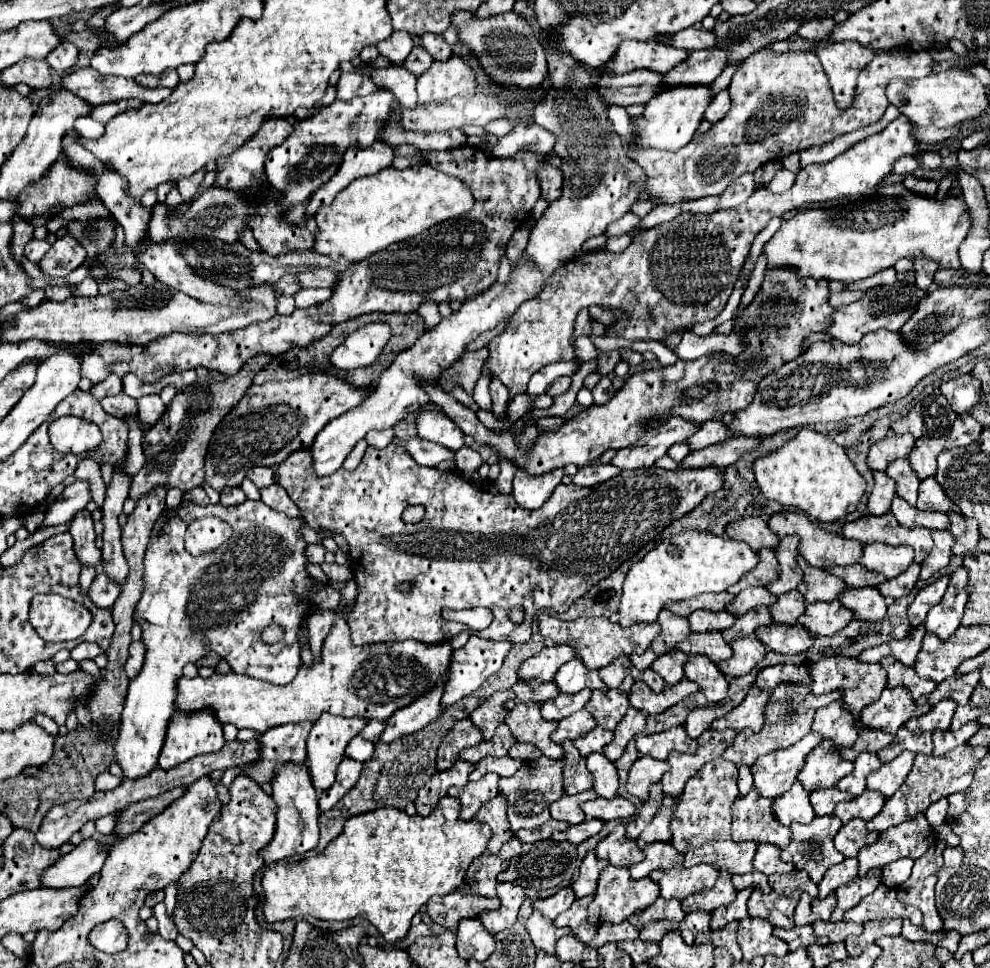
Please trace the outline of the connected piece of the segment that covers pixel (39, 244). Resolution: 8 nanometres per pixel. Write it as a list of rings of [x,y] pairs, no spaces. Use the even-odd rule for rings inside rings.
[[[32,240],[26,244],[26,252],[24,256],[30,260],[30,262],[40,262],[42,256],[48,252],[50,244],[46,240]]]

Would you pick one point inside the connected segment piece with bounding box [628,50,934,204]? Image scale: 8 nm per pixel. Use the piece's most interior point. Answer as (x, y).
(782, 103)

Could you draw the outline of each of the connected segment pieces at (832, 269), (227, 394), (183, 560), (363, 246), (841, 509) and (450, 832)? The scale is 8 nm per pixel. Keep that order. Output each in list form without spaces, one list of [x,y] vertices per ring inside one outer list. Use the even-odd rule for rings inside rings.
[[[904,184],[882,186],[882,202],[866,200],[836,208],[802,210],[786,220],[766,242],[768,266],[792,266],[802,276],[840,280],[844,284],[892,268],[900,258],[926,256],[942,268],[960,268],[958,246],[972,228],[966,202],[956,196],[930,198],[908,190]]]
[[[262,352],[250,358],[236,374],[224,376],[222,382],[214,382],[214,380],[194,382],[190,386],[180,388],[174,400],[166,406],[162,418],[144,434],[142,446],[144,446],[146,462],[140,468],[140,472],[132,478],[130,496],[138,500],[142,494],[146,494],[146,490],[152,490],[154,486],[179,488],[184,493],[201,486],[204,482],[204,458],[214,428],[242,400],[242,394],[246,394],[246,390],[250,388],[254,374],[264,366],[268,366],[270,362],[272,356]]]
[[[246,500],[238,506],[222,506],[222,504],[208,504],[208,506],[200,506],[196,502],[180,502],[180,506],[176,508],[168,508],[160,514],[160,518],[154,522],[154,528],[152,528],[150,535],[150,544],[148,544],[148,550],[146,550],[146,564],[144,564],[144,592],[142,592],[142,600],[138,602],[136,610],[134,610],[134,622],[140,624],[142,628],[142,642],[144,642],[144,648],[146,648],[146,656],[144,656],[144,666],[140,670],[140,674],[130,680],[130,686],[128,686],[128,696],[126,696],[126,704],[124,704],[124,710],[122,710],[122,726],[120,726],[120,736],[118,736],[118,742],[116,742],[116,760],[118,764],[122,766],[124,770],[124,776],[126,778],[138,778],[138,776],[144,776],[148,774],[154,766],[156,766],[156,760],[158,760],[158,754],[160,754],[160,748],[164,744],[164,734],[166,734],[166,728],[168,728],[168,722],[172,718],[172,714],[176,712],[176,696],[178,696],[178,678],[182,676],[182,668],[184,664],[188,662],[196,662],[198,658],[204,656],[204,652],[208,650],[214,650],[220,658],[224,658],[232,672],[236,674],[246,674],[246,676],[252,676],[252,678],[262,678],[262,680],[268,680],[268,682],[274,682],[274,684],[288,684],[296,672],[298,672],[298,666],[300,666],[300,644],[298,644],[298,632],[304,624],[304,618],[306,614],[310,612],[310,592],[308,592],[308,574],[304,570],[304,564],[306,564],[306,558],[304,558],[304,548],[306,548],[306,542],[302,540],[302,536],[298,534],[298,528],[304,524],[304,518],[286,518],[284,514],[278,514],[276,510],[268,508],[268,506],[262,506],[262,502],[254,502],[254,500]],[[202,516],[218,516],[222,520],[226,520],[234,534],[230,538],[230,542],[226,542],[226,546],[220,546],[218,550],[214,550],[214,554],[206,554],[206,556],[190,556],[184,548],[184,536],[186,528],[190,522],[202,518]],[[270,624],[280,624],[284,628],[284,638],[278,642],[278,644],[266,644],[262,642],[260,634],[266,626]]]
[[[430,164],[404,170],[388,166],[378,174],[350,182],[350,186],[346,186],[330,206],[318,210],[314,250],[330,258],[344,256],[352,262],[364,260],[394,242],[414,238],[448,218],[466,214],[472,210],[472,204],[474,198],[470,190],[458,178],[434,170]]]
[[[802,428],[796,438],[788,440],[776,454],[754,462],[754,476],[768,500],[792,506],[818,522],[836,522],[854,512],[866,494],[866,480],[858,474],[846,450],[828,436]]]
[[[444,796],[430,812],[430,816],[408,816],[404,810],[396,808],[378,808],[366,814],[352,816],[344,826],[344,832],[334,838],[318,856],[292,864],[282,862],[274,868],[266,868],[262,878],[262,888],[266,896],[264,916],[268,922],[300,916],[314,916],[320,920],[366,918],[378,928],[386,942],[398,942],[406,938],[412,916],[434,894],[450,894],[460,888],[470,862],[476,856],[484,854],[490,836],[490,826],[474,818],[460,818],[460,802],[452,796]]]

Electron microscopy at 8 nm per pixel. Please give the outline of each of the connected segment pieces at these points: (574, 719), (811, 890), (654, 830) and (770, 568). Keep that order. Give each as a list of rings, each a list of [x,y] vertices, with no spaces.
[[[580,710],[578,714],[572,714],[570,718],[564,718],[562,722],[558,722],[558,728],[552,734],[552,740],[562,744],[564,740],[576,740],[576,738],[584,736],[594,728],[596,728],[596,722],[594,722],[592,714],[588,710]]]
[[[794,870],[790,874],[770,874],[768,882],[772,886],[774,892],[778,894],[792,894],[796,890],[810,894],[810,898],[818,898],[818,886],[814,882],[810,882],[810,878],[806,878],[806,874],[802,874],[800,870]]]
[[[664,798],[660,810],[656,812],[654,820],[650,822],[650,826],[646,826],[646,830],[638,836],[638,848],[644,848],[650,842],[668,842],[670,840],[670,818],[674,814],[674,798]]]
[[[760,550],[758,552],[758,566],[750,570],[750,574],[744,574],[734,586],[730,586],[730,594],[740,594],[744,588],[750,586],[762,586],[766,588],[770,582],[774,582],[780,576],[780,566],[778,560],[774,558],[774,550]]]

